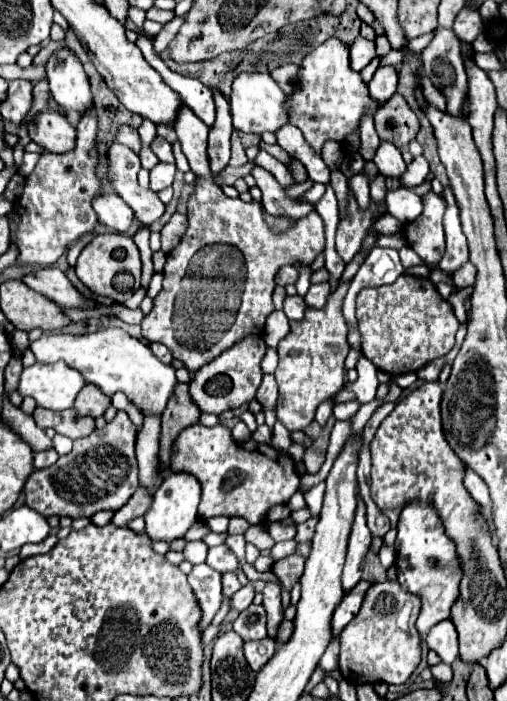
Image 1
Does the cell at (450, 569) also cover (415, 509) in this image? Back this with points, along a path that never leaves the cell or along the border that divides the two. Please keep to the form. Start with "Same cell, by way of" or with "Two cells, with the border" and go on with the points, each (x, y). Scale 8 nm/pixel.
Same cell, by way of (445, 560), (423, 548)

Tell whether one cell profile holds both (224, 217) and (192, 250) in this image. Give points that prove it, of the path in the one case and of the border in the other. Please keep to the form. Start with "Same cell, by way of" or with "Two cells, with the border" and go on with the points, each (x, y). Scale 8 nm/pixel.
Same cell, by way of (215, 215)

